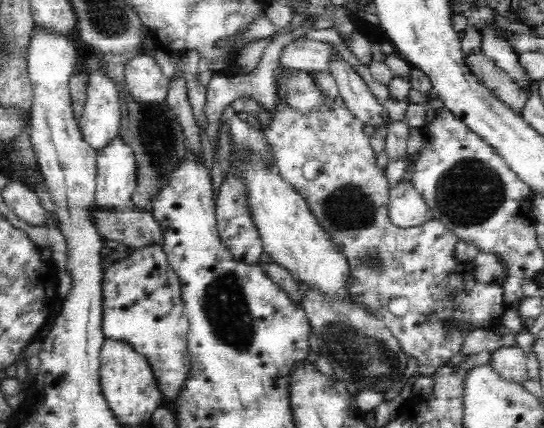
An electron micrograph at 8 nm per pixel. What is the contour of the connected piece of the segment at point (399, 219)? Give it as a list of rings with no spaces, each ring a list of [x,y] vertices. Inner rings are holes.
[[[400,180],[389,190],[388,215],[399,228],[421,226],[429,219],[428,206],[423,195],[410,180]]]

